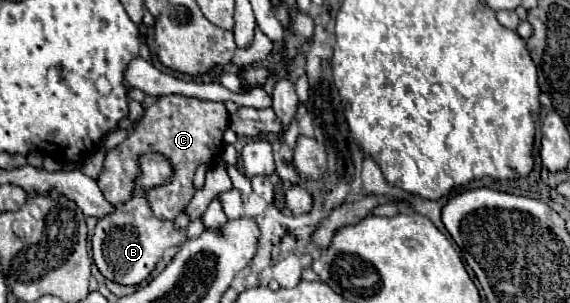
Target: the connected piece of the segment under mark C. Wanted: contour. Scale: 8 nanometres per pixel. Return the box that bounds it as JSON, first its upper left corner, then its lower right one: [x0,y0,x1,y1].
[96,96,228,220]

